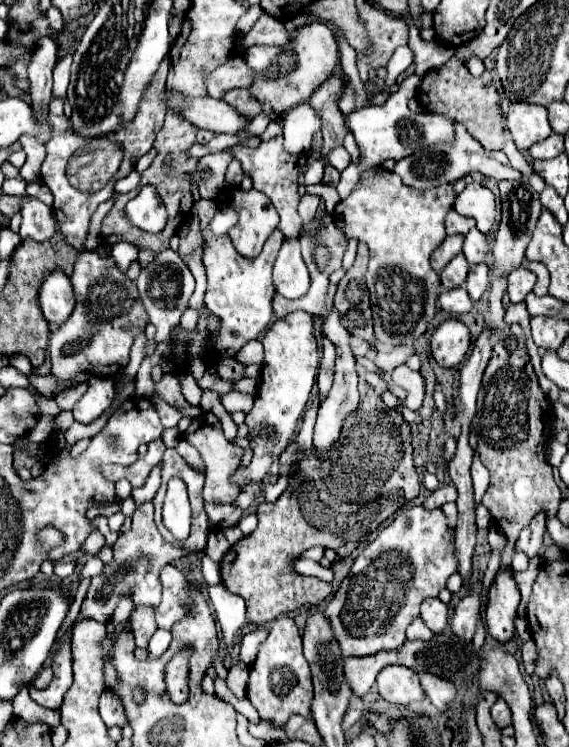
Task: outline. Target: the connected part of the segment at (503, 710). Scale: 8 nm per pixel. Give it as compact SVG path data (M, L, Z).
M495 704L491 708L491 714L493 714L493 720L495 720L499 730L511 726L511 710L507 708L507 704Z

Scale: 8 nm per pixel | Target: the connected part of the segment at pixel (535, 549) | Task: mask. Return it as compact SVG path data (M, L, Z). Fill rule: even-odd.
M539 512L539 516L535 516L527 528L523 528L523 532L517 538L517 548L523 550L529 558L537 556L541 552L541 544L543 544L543 534L545 534L545 512Z

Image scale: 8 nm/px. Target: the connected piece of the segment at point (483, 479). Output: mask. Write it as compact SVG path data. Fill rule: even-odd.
M475 454L475 458L473 458L471 474L473 474L473 486L475 486L475 506L479 506L479 504L481 504L481 498L483 498L483 492L485 492L487 486L489 486L489 472L487 472L487 468L481 464L481 460L477 458L477 454Z

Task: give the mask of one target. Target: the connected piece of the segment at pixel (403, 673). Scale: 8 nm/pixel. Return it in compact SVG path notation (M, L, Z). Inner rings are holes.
M403 666L383 668L377 676L377 686L383 700L399 706L407 706L411 702L419 702L425 698L419 678L411 668Z

